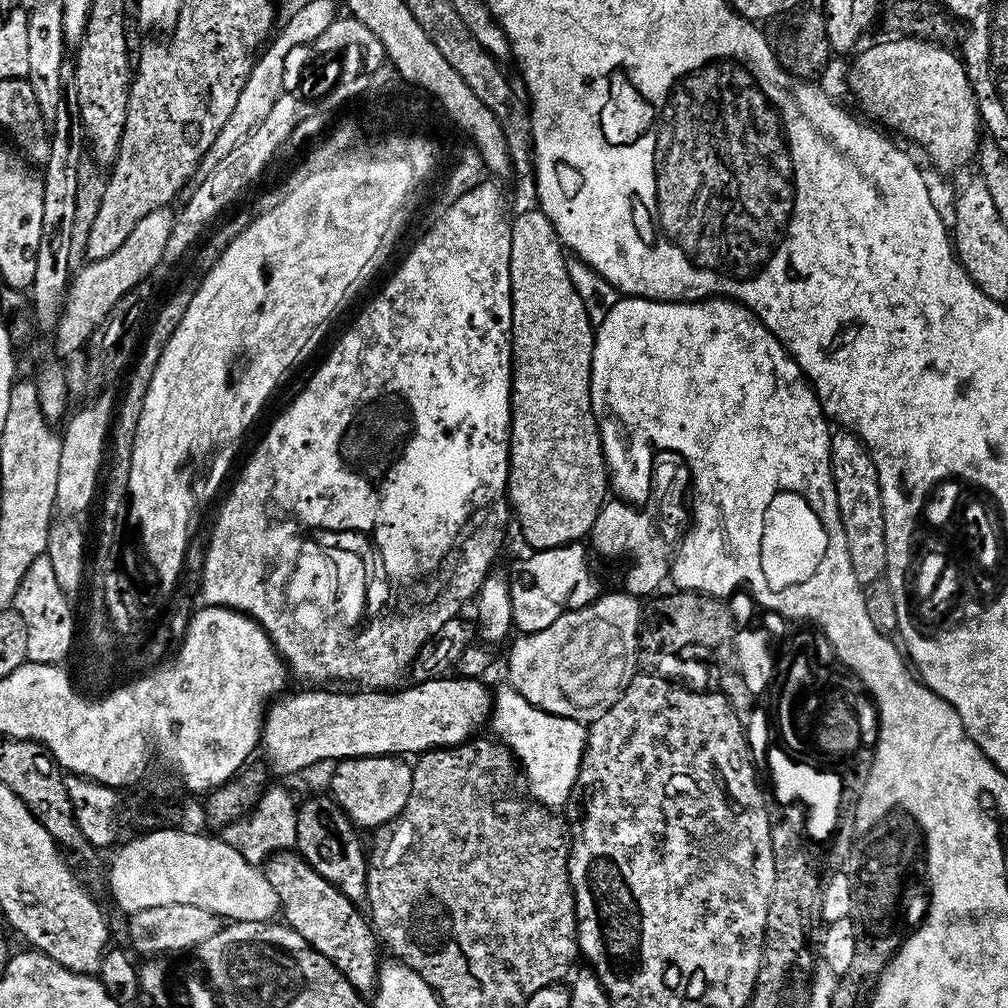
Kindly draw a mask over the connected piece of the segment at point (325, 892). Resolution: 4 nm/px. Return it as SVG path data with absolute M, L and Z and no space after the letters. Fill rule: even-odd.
M273 855L267 861L266 875L282 912L284 908L289 926L297 932L295 935L305 945L308 943L307 947L316 956L325 956L341 973L336 972L355 986L357 992L371 993L377 987L382 961L376 957L378 937L365 913L363 916L353 901L326 882L299 855Z

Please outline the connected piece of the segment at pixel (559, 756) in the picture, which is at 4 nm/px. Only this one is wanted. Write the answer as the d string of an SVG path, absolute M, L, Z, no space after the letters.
M504 686L496 696L496 732L505 740L503 743L510 749L511 755L520 759L520 764L528 775L528 788L533 796L531 799L548 810L564 810L560 808L566 807L568 800L570 804L580 782L580 767L588 742L588 728L576 720L579 719L549 716L540 708L530 706L530 702L526 702L526 698L522 698L522 694L518 694L511 686Z

